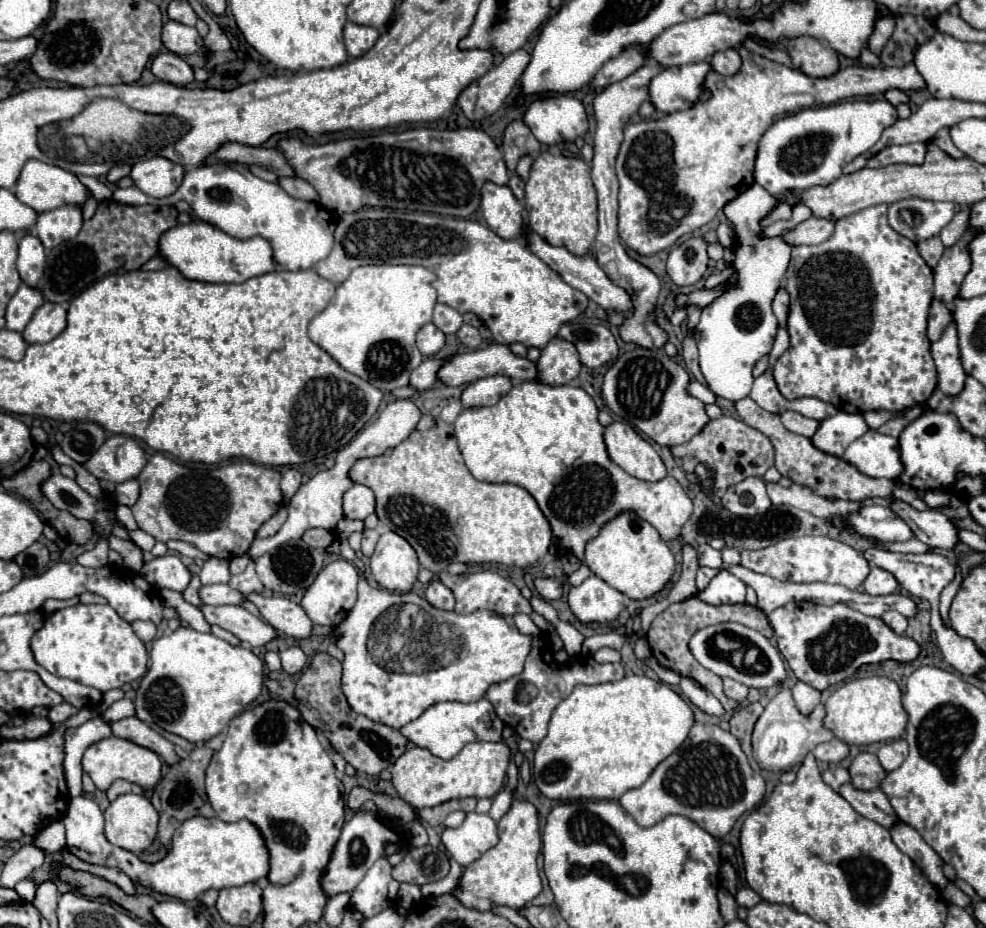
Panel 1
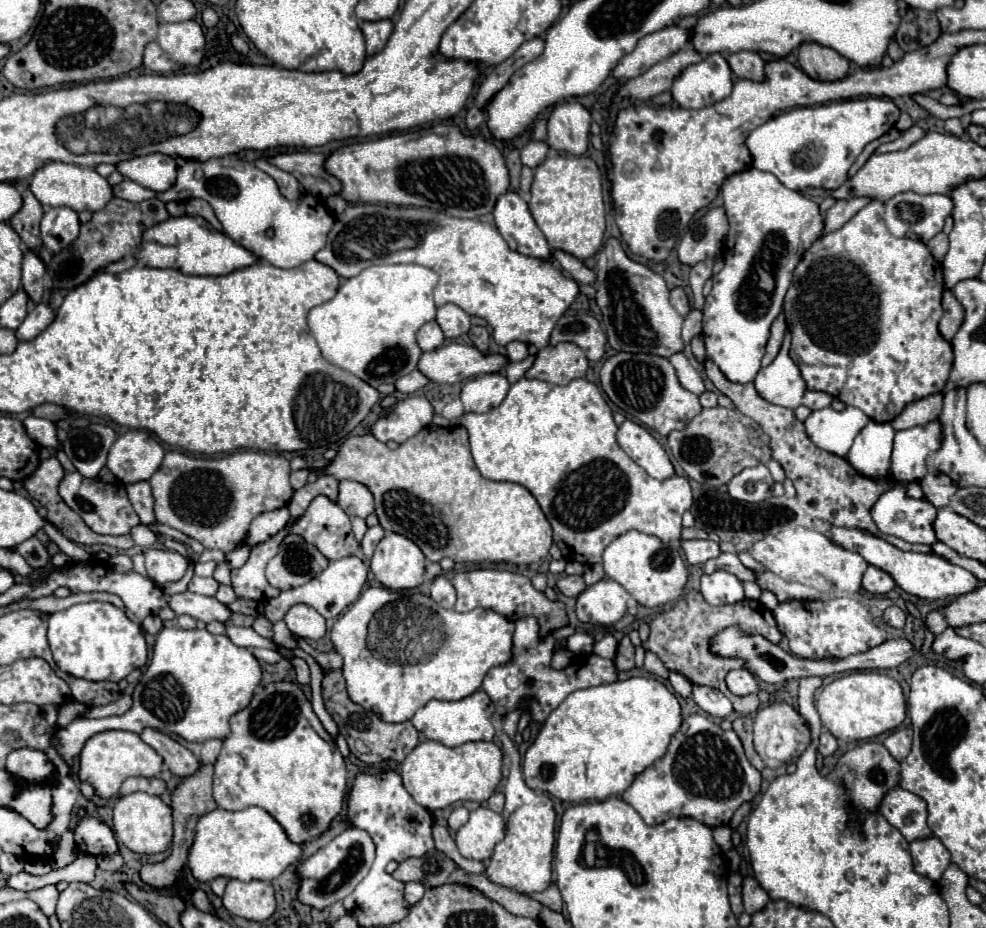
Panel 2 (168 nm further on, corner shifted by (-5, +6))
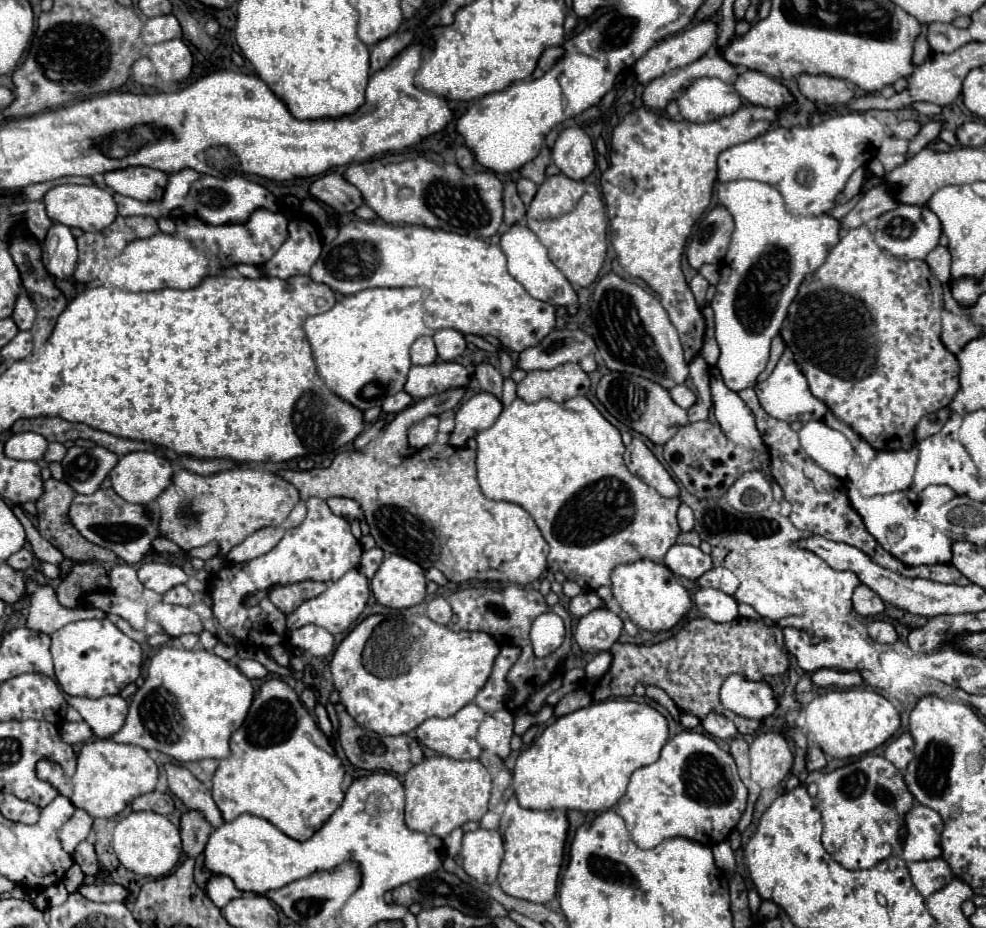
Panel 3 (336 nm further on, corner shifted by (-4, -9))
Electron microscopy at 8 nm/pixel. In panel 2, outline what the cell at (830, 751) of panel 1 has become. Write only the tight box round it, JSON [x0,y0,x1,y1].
[818,732,838,756]

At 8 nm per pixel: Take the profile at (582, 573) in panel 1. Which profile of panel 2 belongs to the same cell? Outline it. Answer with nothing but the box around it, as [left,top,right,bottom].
[584,564,604,586]

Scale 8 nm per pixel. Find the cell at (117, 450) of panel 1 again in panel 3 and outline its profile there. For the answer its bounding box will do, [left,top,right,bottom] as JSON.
[111,451,173,503]

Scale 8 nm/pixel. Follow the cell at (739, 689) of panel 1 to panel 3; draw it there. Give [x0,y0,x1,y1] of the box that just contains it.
[719,673,779,721]

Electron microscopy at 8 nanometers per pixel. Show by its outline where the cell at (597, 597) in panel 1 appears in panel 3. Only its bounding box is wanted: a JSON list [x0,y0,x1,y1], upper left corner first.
[575,609,623,653]

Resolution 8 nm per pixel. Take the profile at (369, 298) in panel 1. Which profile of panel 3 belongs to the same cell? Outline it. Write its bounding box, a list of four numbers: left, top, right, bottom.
[303,287,433,411]

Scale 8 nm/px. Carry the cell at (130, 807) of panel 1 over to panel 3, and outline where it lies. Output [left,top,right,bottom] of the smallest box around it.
[113,811,181,877]

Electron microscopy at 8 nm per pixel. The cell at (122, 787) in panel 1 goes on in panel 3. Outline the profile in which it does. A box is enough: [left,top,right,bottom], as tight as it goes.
[131,791,175,815]

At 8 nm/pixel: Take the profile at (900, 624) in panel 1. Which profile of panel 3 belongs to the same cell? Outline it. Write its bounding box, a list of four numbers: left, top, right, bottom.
[867,621,897,643]

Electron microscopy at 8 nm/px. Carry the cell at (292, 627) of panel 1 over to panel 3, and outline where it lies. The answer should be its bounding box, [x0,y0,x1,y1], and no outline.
[289,625,335,657]

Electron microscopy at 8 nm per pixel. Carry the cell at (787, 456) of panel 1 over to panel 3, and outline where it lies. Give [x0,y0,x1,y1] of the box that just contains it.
[741,389,969,585]

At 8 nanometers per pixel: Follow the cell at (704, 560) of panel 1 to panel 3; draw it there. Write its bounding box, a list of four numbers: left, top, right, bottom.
[665,545,713,581]

